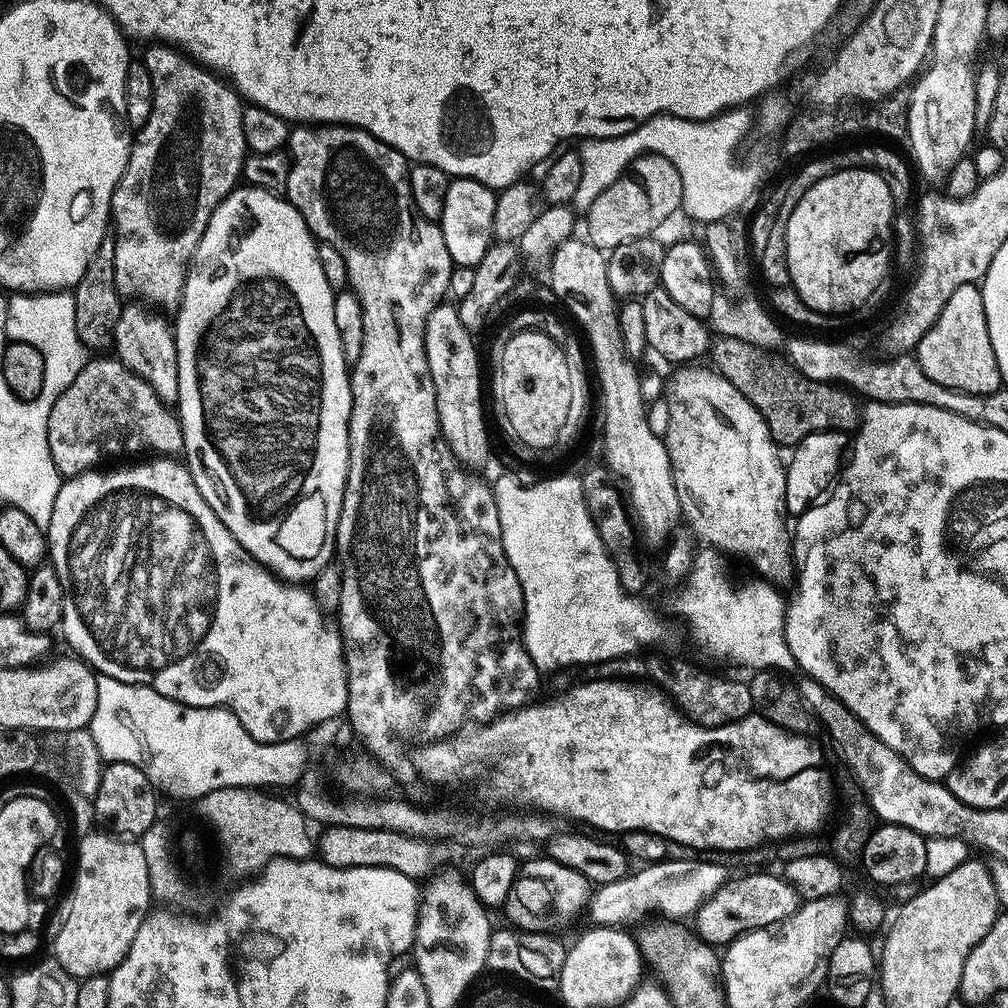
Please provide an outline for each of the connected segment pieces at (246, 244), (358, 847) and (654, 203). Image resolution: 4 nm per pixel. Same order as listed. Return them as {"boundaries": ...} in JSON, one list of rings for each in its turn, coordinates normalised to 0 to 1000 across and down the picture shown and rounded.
{"boundaries":[[[[235,185],[230,188],[229,192],[220,199],[212,208],[212,212],[206,215],[206,223],[200,232],[200,236],[194,245],[194,251],[190,254],[190,261],[187,264],[187,275],[183,281],[183,294],[179,298],[179,304],[174,311],[173,332],[175,335],[175,350],[177,351],[177,412],[179,414],[179,426],[183,432],[183,443],[181,445],[181,456],[187,468],[192,474],[192,482],[196,482],[196,490],[204,494],[208,506],[216,510],[216,514],[232,530],[232,534],[238,541],[250,551],[253,556],[261,560],[263,563],[272,571],[277,571],[283,577],[289,577],[295,581],[303,577],[313,575],[313,570],[330,559],[333,546],[333,519],[337,516],[339,506],[339,494],[341,493],[341,483],[345,473],[345,416],[349,406],[349,378],[347,376],[347,362],[341,358],[339,351],[339,335],[335,335],[335,323],[331,320],[331,300],[333,291],[329,289],[327,280],[323,280],[323,272],[319,272],[319,260],[315,260],[315,242],[310,230],[304,224],[300,212],[281,193],[273,190],[265,190],[259,187],[249,185]]],[[[326,817],[315,829],[315,849],[332,861],[390,861],[408,873],[418,874],[433,862],[437,845],[432,836],[404,830],[391,823],[356,822],[355,819]]],[[[650,153],[634,155],[625,171],[611,179],[609,185],[597,188],[581,211],[582,237],[593,247],[606,248],[634,234],[647,234],[650,226],[678,203],[677,177],[673,177],[673,169],[669,169],[661,156]]]]}

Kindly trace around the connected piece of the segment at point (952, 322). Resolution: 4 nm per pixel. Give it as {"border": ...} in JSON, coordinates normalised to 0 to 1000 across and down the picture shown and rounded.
{"border":[[[955,282],[942,292],[938,304],[935,304],[935,312],[931,312],[927,323],[915,334],[907,352],[919,375],[931,383],[955,389],[957,393],[980,393],[993,388],[992,364],[982,339],[976,291],[968,282]]]}

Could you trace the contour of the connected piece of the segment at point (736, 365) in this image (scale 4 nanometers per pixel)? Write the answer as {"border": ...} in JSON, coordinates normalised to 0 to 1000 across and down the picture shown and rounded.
{"border":[[[714,333],[705,338],[705,353],[707,357],[705,360],[708,362],[709,368],[713,369],[715,373],[719,373],[750,404],[752,411],[756,411],[756,415],[766,432],[766,438],[772,442],[779,442],[778,440],[789,442],[794,439],[796,435],[800,435],[809,429],[820,429],[824,427],[826,429],[841,431],[852,422],[855,409],[851,401],[849,405],[850,394],[844,388],[838,387],[836,384],[830,383],[825,379],[814,379],[800,375],[797,368],[794,367],[785,369],[770,354],[773,352],[767,351],[765,348],[746,344],[740,338],[734,338],[732,335]]]}

